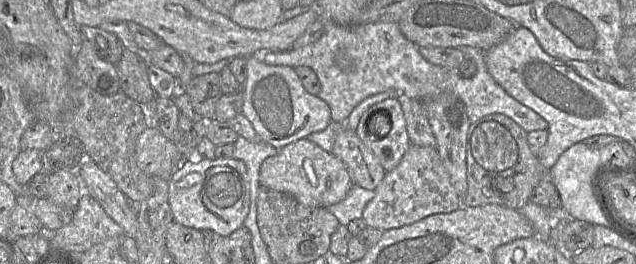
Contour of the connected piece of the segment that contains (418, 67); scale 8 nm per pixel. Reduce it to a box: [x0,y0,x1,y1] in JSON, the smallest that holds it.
[262,18,548,133]

